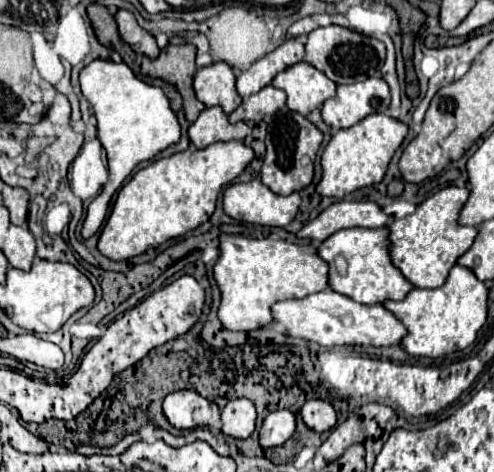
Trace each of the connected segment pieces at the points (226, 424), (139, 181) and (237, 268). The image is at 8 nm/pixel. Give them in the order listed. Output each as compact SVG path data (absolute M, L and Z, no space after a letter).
M231 399L223 407L223 433L235 439L247 439L255 431L257 423L257 411L253 401L249 399Z
M219 141L205 149L189 147L139 169L117 193L111 215L99 235L99 251L113 261L125 261L145 253L147 247L157 247L193 231L213 215L219 191L229 185L251 159L253 149L245 143Z
M219 235L219 259L213 279L221 291L219 321L229 331L253 331L271 323L269 307L275 301L303 299L327 289L327 263L319 259L315 245L295 245L283 239L251 239L245 235Z

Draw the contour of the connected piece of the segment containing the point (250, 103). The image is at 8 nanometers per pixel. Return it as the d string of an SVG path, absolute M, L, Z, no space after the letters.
M267 85L259 93L245 97L243 103L229 115L229 121L261 121L265 115L277 113L283 105L285 93L273 85Z

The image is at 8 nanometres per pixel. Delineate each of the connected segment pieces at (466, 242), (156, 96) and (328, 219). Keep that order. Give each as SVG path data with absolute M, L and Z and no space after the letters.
M445 187L417 205L415 213L395 219L389 225L391 261L413 287L441 287L451 267L471 247L471 241L475 241L477 227L463 227L457 223L467 197L469 191L465 187Z
M103 59L91 61L81 71L81 91L93 107L93 113L97 117L97 137L103 149L107 151L109 161L109 183L105 183L103 193L89 203L83 221L81 237L89 239L101 229L113 193L131 175L135 165L149 161L163 149L175 145L179 141L181 127L175 113L169 107L163 89L147 85L141 79L137 79L125 63L113 63Z
M339 201L307 223L297 237L325 241L331 233L347 227L385 227L389 217L375 201Z

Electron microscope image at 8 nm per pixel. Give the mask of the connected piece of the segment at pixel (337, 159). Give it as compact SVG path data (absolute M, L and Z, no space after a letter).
M371 113L365 119L361 119L357 125L339 129L329 139L321 155L323 177L317 183L317 193L329 197L343 197L353 193L355 189L379 183L387 171L393 153L401 147L405 135L407 135L407 125L383 113Z

